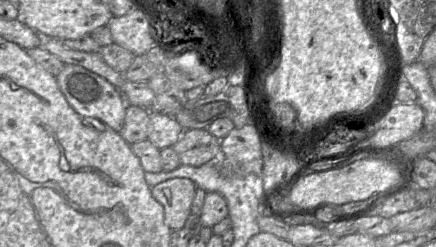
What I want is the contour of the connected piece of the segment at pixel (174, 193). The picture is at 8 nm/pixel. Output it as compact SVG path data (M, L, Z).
M176 177L151 188L152 196L164 207L165 224L173 231L184 227L191 214L197 185L188 178Z

